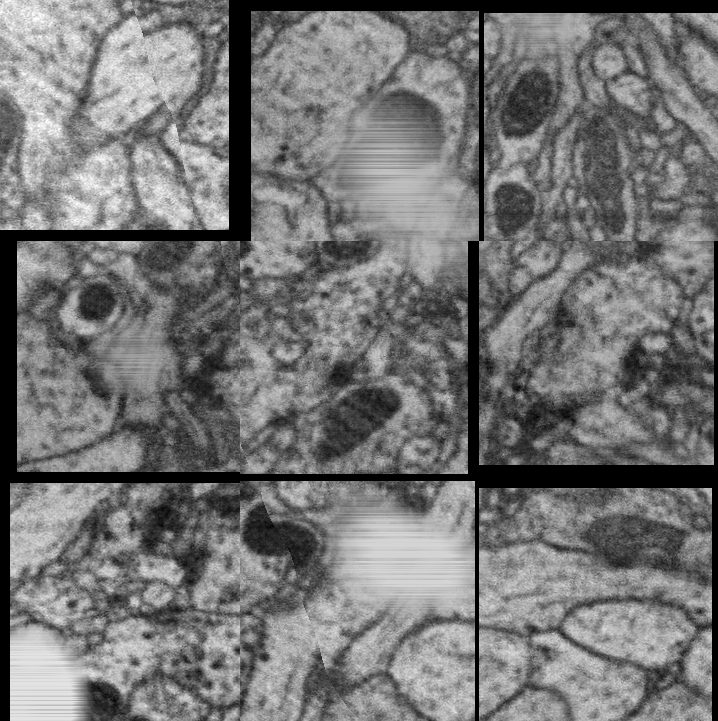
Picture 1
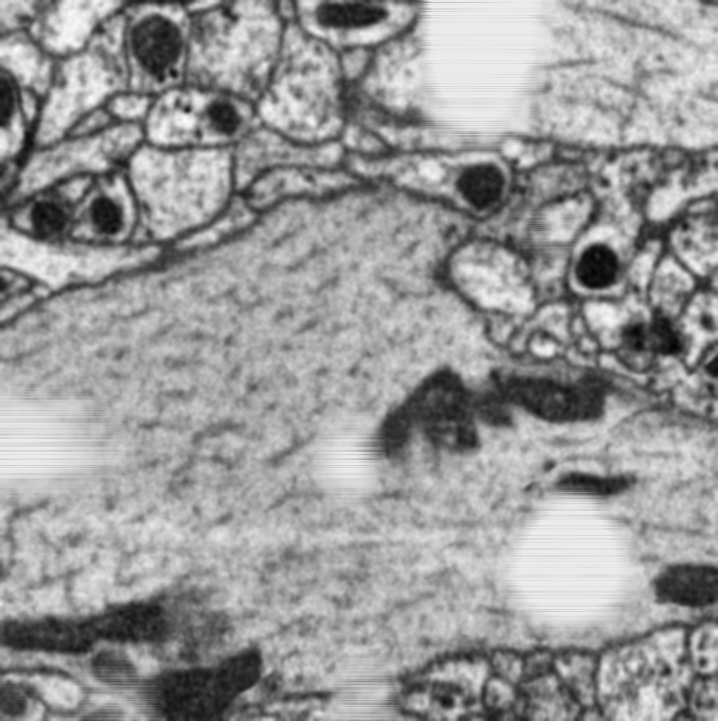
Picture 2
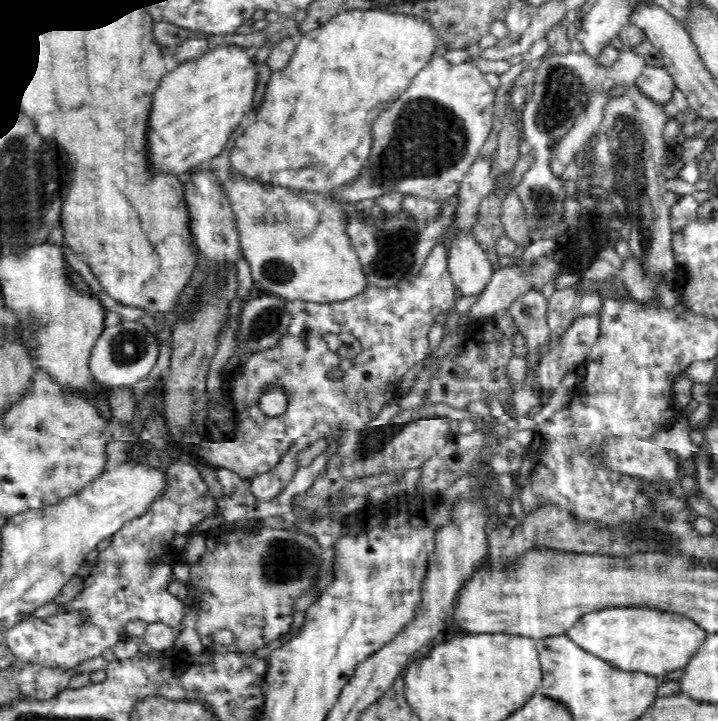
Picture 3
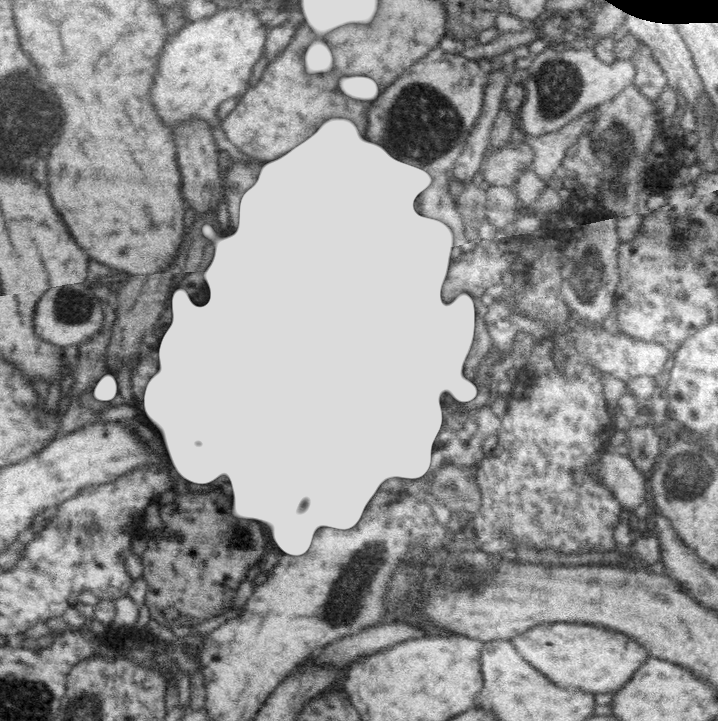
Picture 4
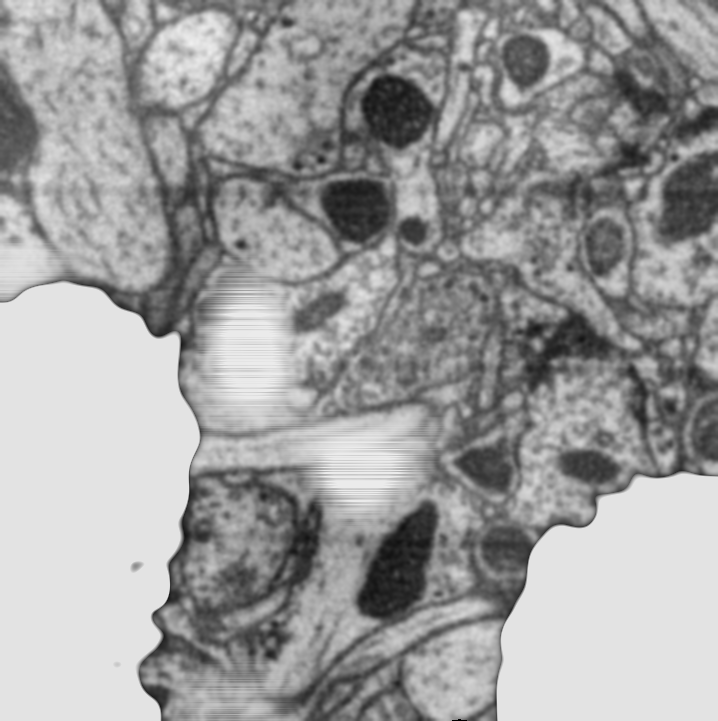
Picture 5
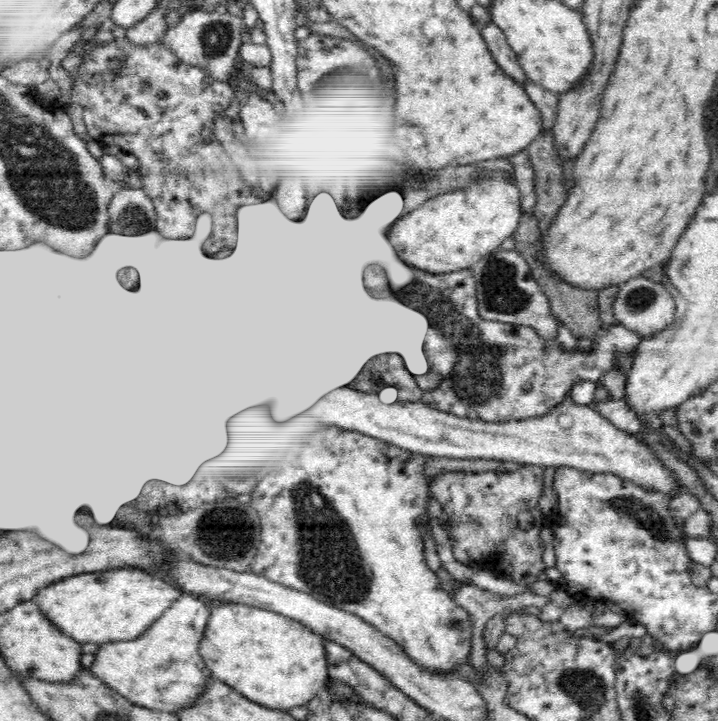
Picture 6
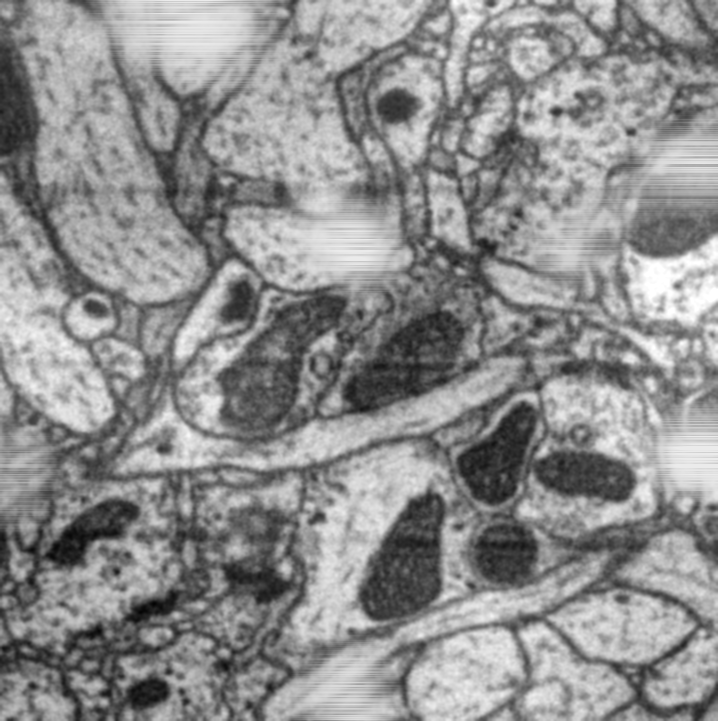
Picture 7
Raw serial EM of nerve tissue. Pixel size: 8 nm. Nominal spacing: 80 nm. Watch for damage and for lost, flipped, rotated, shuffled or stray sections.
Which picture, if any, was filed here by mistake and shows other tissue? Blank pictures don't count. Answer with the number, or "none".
2

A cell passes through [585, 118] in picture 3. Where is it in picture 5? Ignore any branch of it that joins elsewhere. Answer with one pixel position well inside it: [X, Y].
[518, 138]

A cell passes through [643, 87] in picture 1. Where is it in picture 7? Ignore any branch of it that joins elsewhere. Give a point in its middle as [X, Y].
[593, 0]

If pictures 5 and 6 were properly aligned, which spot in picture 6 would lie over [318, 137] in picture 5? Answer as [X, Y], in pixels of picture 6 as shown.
[420, 122]

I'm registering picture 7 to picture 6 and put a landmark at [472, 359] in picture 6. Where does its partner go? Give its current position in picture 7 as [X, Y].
[262, 373]

